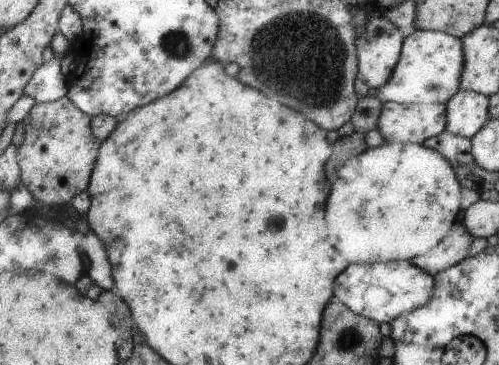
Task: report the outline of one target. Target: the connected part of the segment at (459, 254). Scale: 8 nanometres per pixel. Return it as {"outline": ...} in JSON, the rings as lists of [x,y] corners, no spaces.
{"outline":[[[461,219],[452,226],[447,237],[442,239],[436,247],[422,256],[411,259],[411,262],[435,276],[470,256],[474,242],[475,236],[468,231],[468,227]]]}

